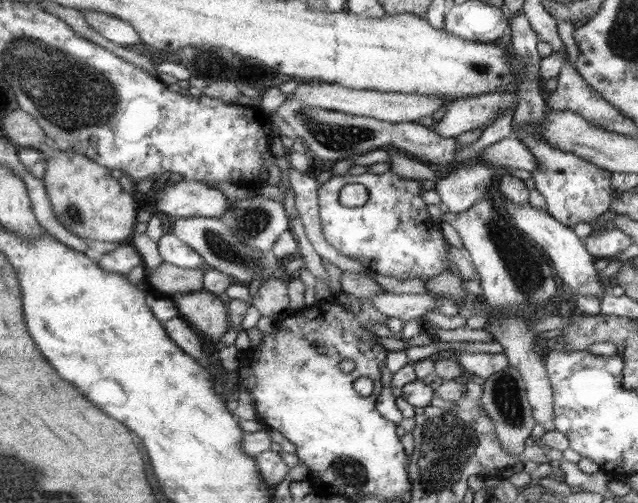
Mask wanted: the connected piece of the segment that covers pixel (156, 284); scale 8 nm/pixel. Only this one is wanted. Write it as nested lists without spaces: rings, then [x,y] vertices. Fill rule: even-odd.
[[[162,261],[150,276],[146,276],[146,282],[156,294],[174,298],[180,293],[201,290],[203,274],[204,270],[200,268],[182,268]]]

